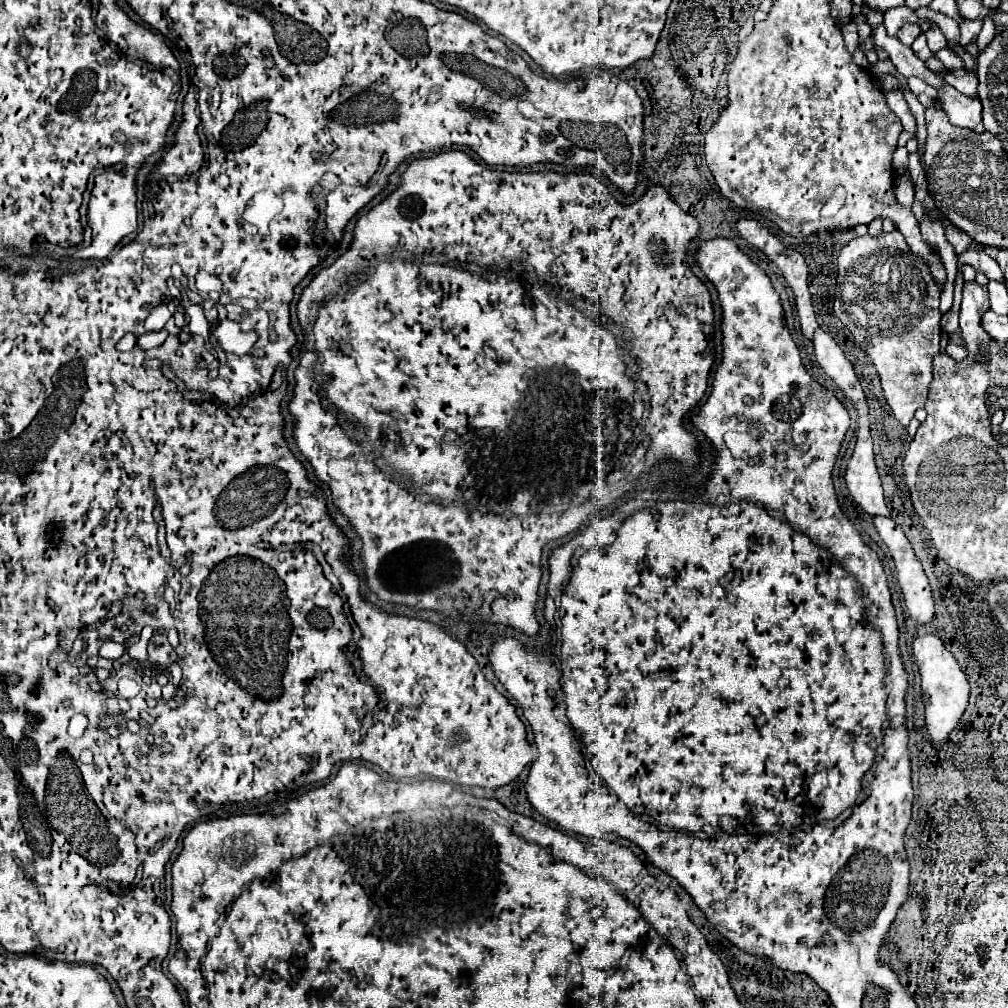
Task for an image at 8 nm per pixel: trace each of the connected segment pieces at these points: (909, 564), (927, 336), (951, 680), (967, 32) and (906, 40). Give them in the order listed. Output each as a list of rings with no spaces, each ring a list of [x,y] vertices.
[[[872,517],[874,525],[876,525],[876,531],[878,535],[882,537],[882,541],[886,543],[892,559],[894,559],[894,565],[896,565],[896,573],[898,573],[898,585],[902,589],[902,595],[904,595],[904,601],[906,601],[906,609],[910,613],[912,619],[916,619],[918,623],[926,625],[932,621],[932,615],[934,615],[934,599],[932,599],[932,593],[930,593],[930,585],[928,585],[928,579],[922,571],[922,565],[920,561],[916,559],[912,547],[910,547],[910,541],[906,539],[906,535],[902,533],[902,529],[894,523],[892,517]]]
[[[844,231],[816,233],[802,239],[798,245],[794,245],[794,249],[806,257],[810,269],[808,281],[818,325],[826,333],[846,331],[854,337],[854,341],[862,347],[862,351],[866,351],[878,371],[880,387],[884,391],[892,415],[904,427],[908,427],[914,417],[914,411],[918,407],[924,407],[928,385],[932,381],[932,359],[934,355],[938,355],[938,343],[942,333],[942,313],[938,309],[942,285],[932,279],[932,273],[928,273],[928,265],[916,255],[912,255],[912,251],[908,251],[908,243],[904,243],[900,231],[880,233],[876,237],[854,237],[848,243],[844,243]]]
[[[920,635],[912,641],[912,655],[916,657],[916,665],[920,671],[920,687],[922,687],[922,703],[924,703],[924,719],[926,731],[934,741],[944,741],[946,735],[958,725],[966,705],[968,705],[968,681],[954,655],[944,647],[944,643],[932,635]]]
[[[964,19],[960,23],[960,45],[966,45],[966,43],[974,41],[978,37],[980,29],[982,29],[982,19],[974,19],[974,21]]]
[[[906,23],[906,25],[898,31],[898,39],[900,39],[904,45],[908,45],[908,47],[910,47],[910,45],[912,45],[912,41],[914,41],[920,33],[922,33],[922,29],[920,29],[920,25],[918,25],[918,23],[914,23],[914,25],[912,25],[912,23]]]

